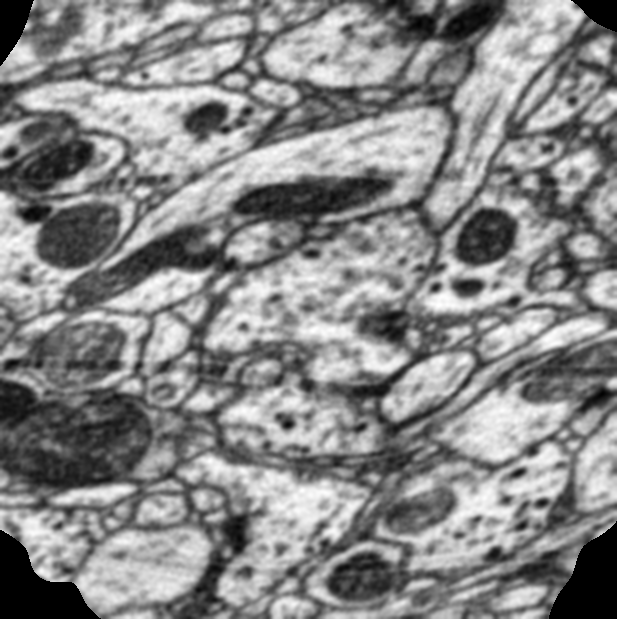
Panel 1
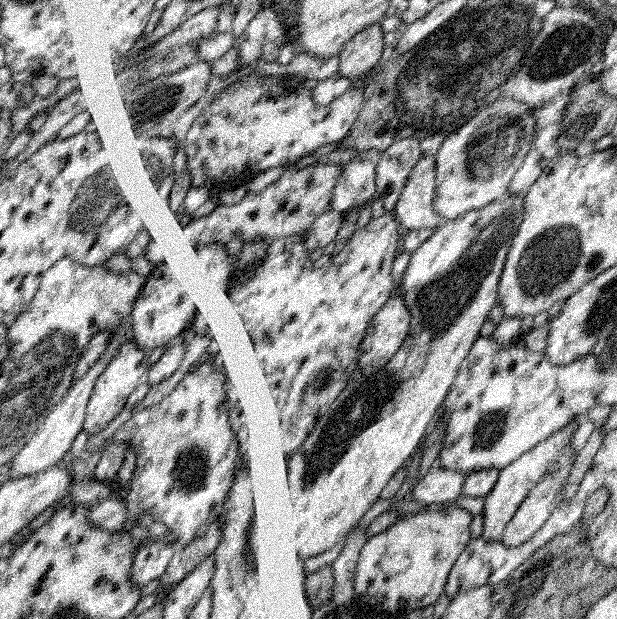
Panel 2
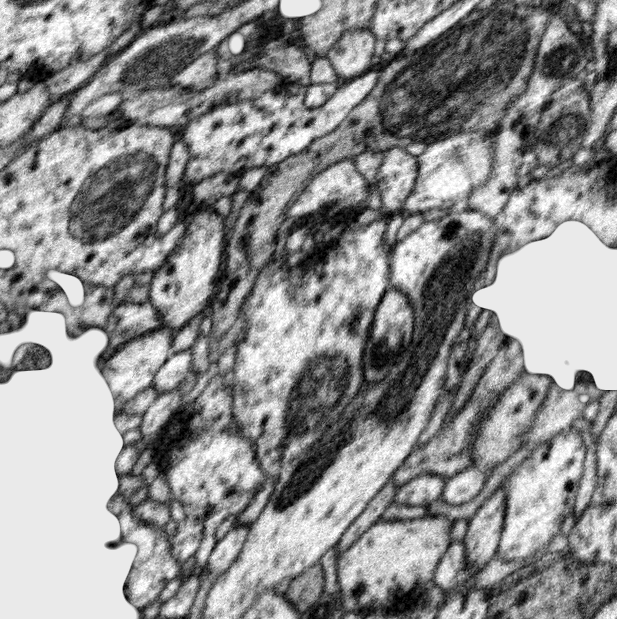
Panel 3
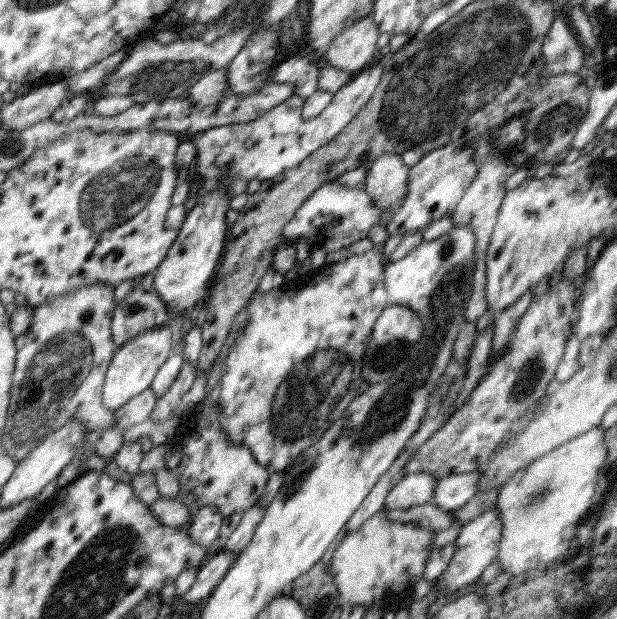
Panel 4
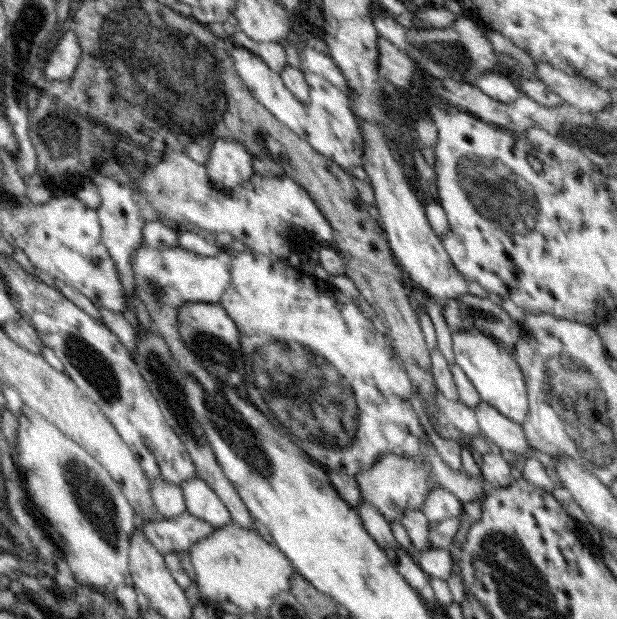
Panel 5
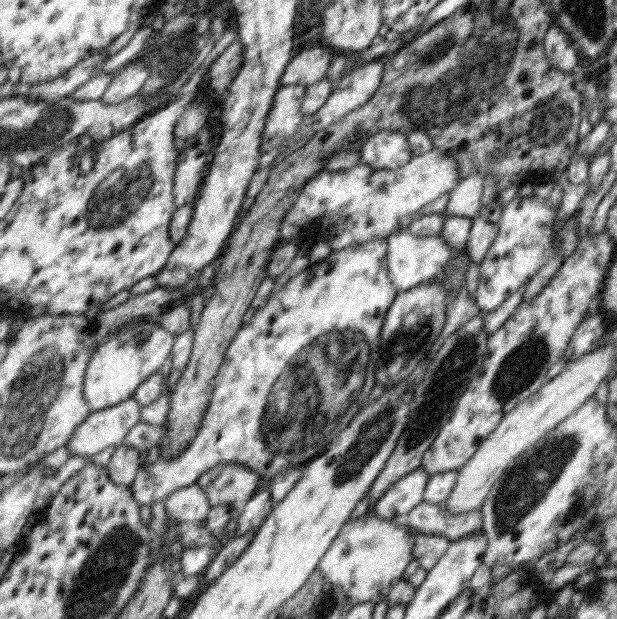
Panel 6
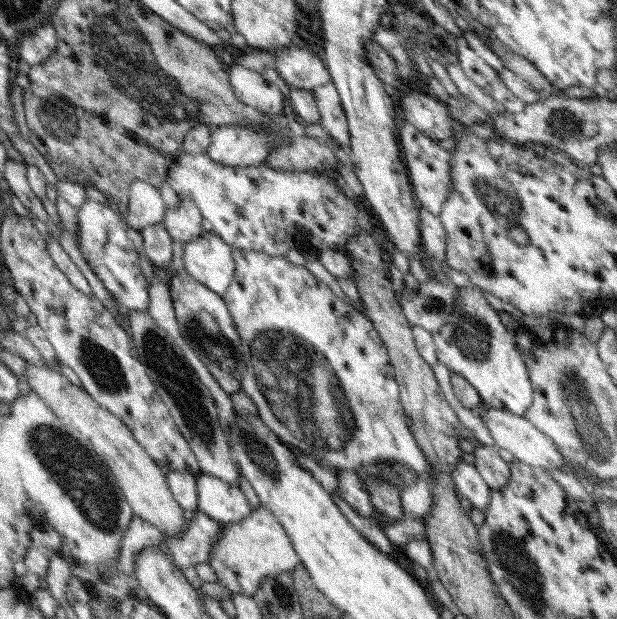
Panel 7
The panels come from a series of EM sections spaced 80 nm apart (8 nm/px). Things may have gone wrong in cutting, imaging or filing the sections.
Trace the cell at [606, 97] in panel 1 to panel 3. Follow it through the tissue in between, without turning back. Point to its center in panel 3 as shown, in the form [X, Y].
[178, 607]

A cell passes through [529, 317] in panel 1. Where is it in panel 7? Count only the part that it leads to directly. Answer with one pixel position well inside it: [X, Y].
[472, 343]

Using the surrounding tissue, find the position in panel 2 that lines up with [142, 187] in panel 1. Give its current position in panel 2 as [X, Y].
[510, 334]

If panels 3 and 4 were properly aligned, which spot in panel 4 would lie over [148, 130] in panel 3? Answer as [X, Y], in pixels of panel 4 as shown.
[152, 137]

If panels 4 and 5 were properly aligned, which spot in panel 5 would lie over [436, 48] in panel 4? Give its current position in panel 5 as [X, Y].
[184, 38]

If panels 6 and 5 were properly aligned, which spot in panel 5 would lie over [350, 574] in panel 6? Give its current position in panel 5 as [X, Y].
[262, 580]

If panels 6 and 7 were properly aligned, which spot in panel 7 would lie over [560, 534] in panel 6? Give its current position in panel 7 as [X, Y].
[54, 541]

